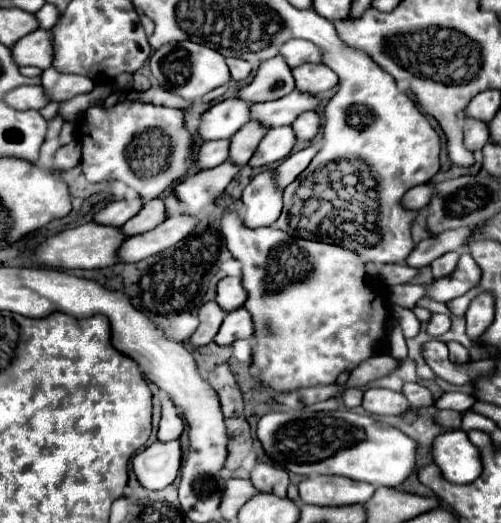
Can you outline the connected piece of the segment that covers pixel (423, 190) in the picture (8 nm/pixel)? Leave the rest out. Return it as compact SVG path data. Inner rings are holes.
M431 183L413 187L413 189L407 191L407 197L403 197L403 205L407 209L423 209L431 201L431 193L433 193L433 185Z

